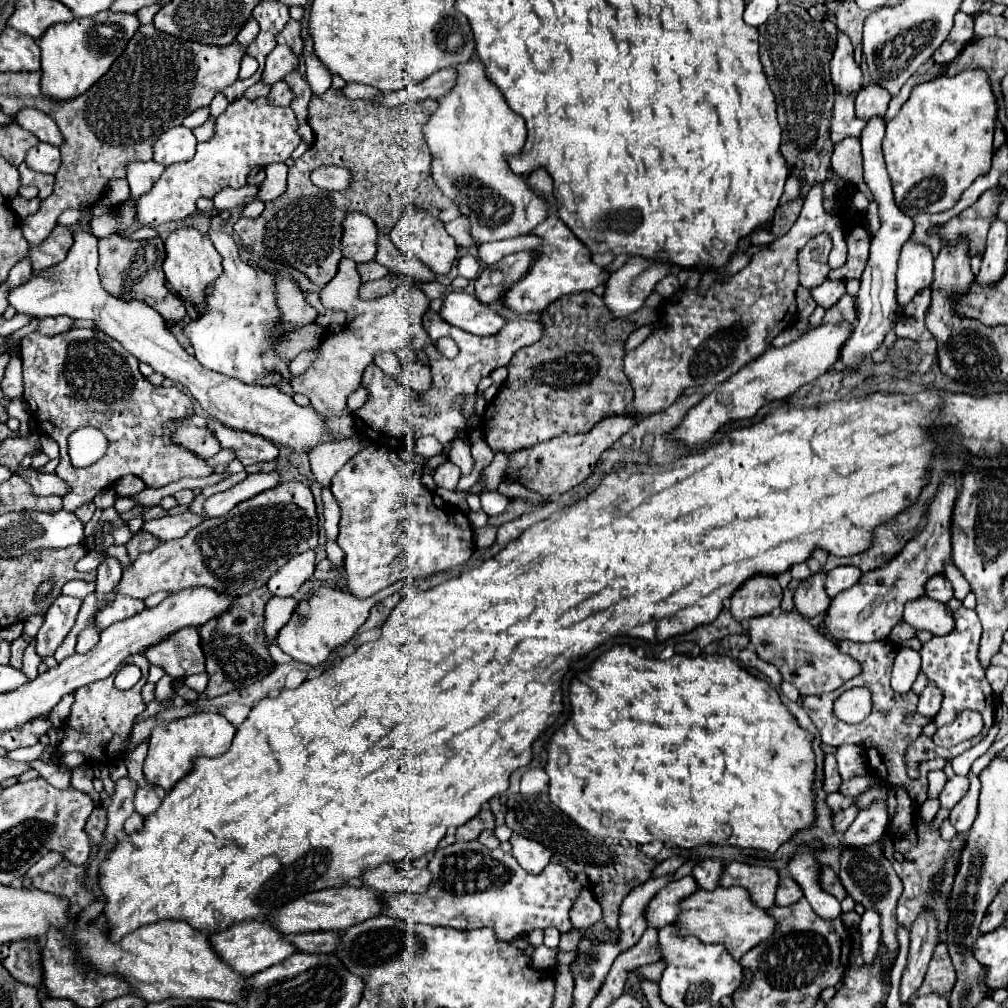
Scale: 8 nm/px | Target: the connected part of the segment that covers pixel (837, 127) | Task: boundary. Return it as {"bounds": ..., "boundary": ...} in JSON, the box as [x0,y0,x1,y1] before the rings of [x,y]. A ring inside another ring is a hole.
{"bounds":[830,94,866,144],"boundary":[[[836,94],[836,104],[832,112],[832,136],[830,136],[832,144],[838,144],[848,136],[860,138],[864,126],[866,122],[854,114],[854,100]]]}

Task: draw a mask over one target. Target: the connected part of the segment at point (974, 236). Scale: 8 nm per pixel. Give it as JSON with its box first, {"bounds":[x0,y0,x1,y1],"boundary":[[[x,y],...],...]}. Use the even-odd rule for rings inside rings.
{"bounds":[930,186,1006,258],"boundary":[[[1004,186],[984,192],[970,208],[966,208],[966,212],[958,214],[954,220],[948,220],[942,224],[942,228],[932,228],[930,232],[938,232],[944,244],[946,240],[958,240],[958,236],[966,236],[966,244],[970,244],[970,258],[974,254],[982,256],[986,250],[986,234],[990,224],[998,218],[1000,192],[1006,192],[1002,188]]]}

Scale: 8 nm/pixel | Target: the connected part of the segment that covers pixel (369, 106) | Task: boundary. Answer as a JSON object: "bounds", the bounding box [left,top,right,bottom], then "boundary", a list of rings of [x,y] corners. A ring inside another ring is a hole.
{"bounds":[234,88,460,288],"boundary":[[[330,88],[322,96],[312,96],[308,106],[308,124],[312,126],[316,140],[312,142],[310,150],[304,152],[296,164],[288,172],[288,188],[286,192],[266,202],[264,212],[258,218],[242,218],[234,224],[234,232],[240,236],[242,246],[264,258],[272,258],[280,264],[286,264],[310,278],[312,284],[318,288],[324,288],[338,272],[338,264],[342,258],[342,220],[350,212],[362,212],[370,214],[370,218],[380,226],[384,234],[390,232],[392,224],[400,216],[400,208],[406,204],[420,204],[424,210],[428,210],[432,216],[440,218],[442,222],[452,220],[454,216],[460,216],[458,206],[454,200],[446,200],[442,196],[442,190],[434,184],[434,178],[430,178],[430,148],[426,148],[426,140],[422,140],[422,128],[426,120],[438,110],[438,100],[424,100],[424,102],[410,102],[400,104],[394,108],[386,108],[384,104],[376,104],[372,100],[350,100],[344,96],[342,90]],[[318,166],[346,166],[356,176],[356,186],[344,190],[344,192],[328,192],[320,190],[310,182],[310,172]]]}

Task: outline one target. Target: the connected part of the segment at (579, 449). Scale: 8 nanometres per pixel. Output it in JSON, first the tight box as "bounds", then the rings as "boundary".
{"bounds":[508,414,638,496],"boundary":[[[618,414],[618,416],[606,416],[600,420],[592,430],[584,434],[566,434],[550,438],[542,444],[536,444],[532,448],[522,448],[518,452],[510,454],[510,466],[508,474],[518,476],[522,484],[526,484],[530,490],[536,490],[542,496],[562,494],[570,488],[584,482],[596,468],[596,462],[600,460],[602,452],[608,450],[620,436],[624,436],[632,426],[636,426],[638,418],[634,414]]]}

